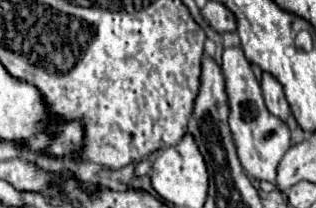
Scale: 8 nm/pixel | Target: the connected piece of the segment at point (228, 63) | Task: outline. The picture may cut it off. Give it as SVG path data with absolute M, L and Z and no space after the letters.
M231 47L223 51L221 69L225 77L225 93L227 93L227 107L229 107L229 129L233 135L239 163L243 165L249 177L255 177L259 181L269 181L275 185L277 165L285 155L287 147L291 147L289 127L279 117L271 115L269 109L265 107L261 85L255 79L241 47Z

